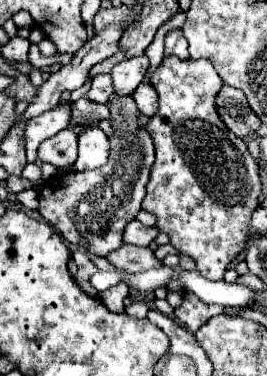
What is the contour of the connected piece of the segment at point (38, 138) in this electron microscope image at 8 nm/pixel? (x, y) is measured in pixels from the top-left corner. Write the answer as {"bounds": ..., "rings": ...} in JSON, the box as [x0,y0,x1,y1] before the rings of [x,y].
{"bounds":[25,100,71,160],"rings":[[[65,100],[57,104],[55,108],[43,112],[41,116],[27,122],[25,128],[25,140],[27,140],[27,160],[37,160],[37,148],[43,140],[55,136],[59,130],[67,128],[71,120],[71,100]]]}

